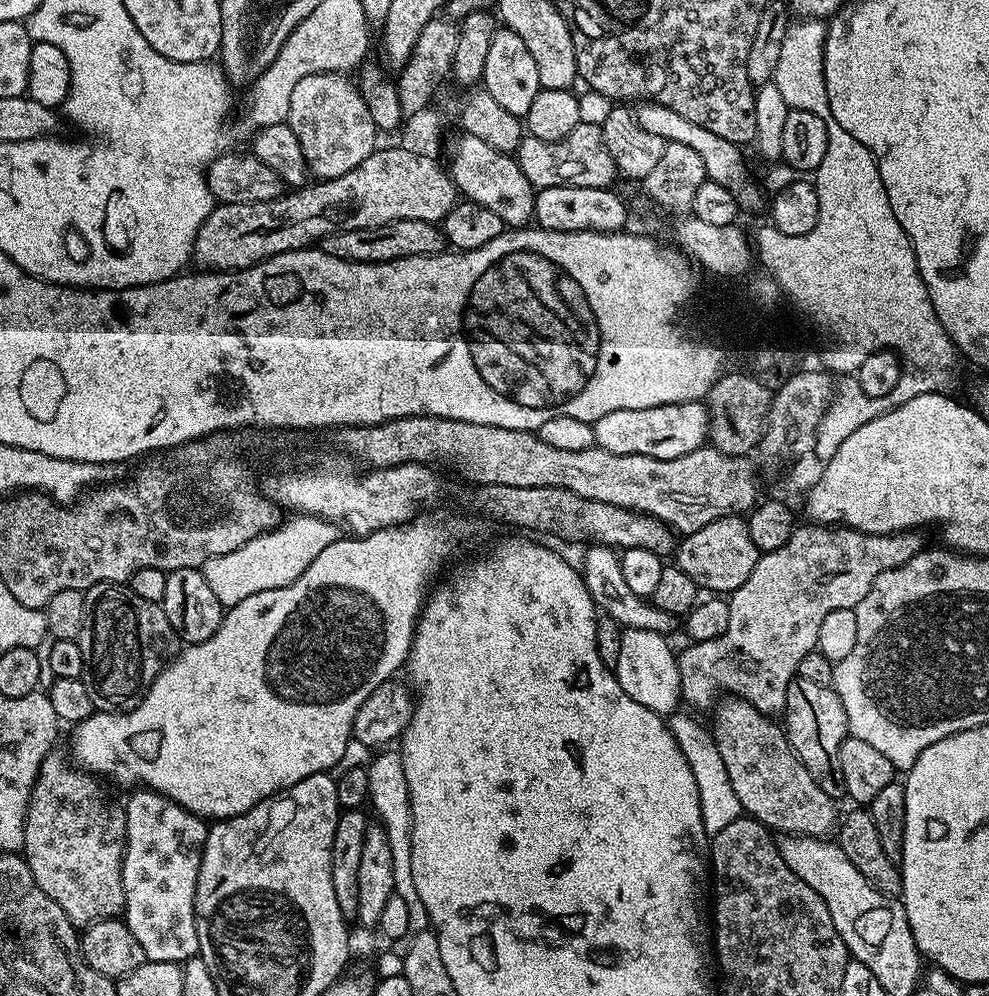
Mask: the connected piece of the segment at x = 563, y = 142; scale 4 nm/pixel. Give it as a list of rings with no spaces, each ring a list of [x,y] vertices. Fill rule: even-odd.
[[[581,122],[558,142],[542,142],[542,138],[525,135],[514,153],[522,174],[539,190],[550,186],[594,186],[595,188],[612,188],[618,180],[616,163],[602,142],[600,124]]]

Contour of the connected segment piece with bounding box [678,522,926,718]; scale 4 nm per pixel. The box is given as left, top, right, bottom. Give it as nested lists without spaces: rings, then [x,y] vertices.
[[[808,522],[805,525],[805,528],[804,525],[797,526],[790,534],[790,539],[782,546],[778,546],[778,550],[770,550],[761,554],[754,566],[754,570],[750,570],[750,578],[746,578],[746,582],[742,582],[742,586],[738,586],[738,590],[731,593],[729,600],[732,601],[728,604],[728,621],[725,624],[723,621],[720,636],[718,638],[697,640],[689,643],[687,645],[689,648],[684,653],[682,651],[679,653],[680,694],[685,705],[693,704],[696,708],[709,707],[708,709],[711,709],[721,699],[722,694],[727,693],[729,697],[745,700],[750,706],[754,706],[759,710],[763,716],[779,717],[786,706],[786,690],[790,686],[790,682],[797,679],[798,662],[802,662],[802,658],[806,658],[806,654],[817,651],[818,630],[822,627],[822,621],[826,618],[826,614],[830,614],[834,610],[846,610],[847,608],[855,610],[862,602],[862,598],[866,598],[866,594],[870,594],[870,586],[874,582],[874,578],[878,578],[878,574],[882,574],[886,570],[894,570],[898,566],[910,562],[910,558],[914,558],[919,552],[925,551],[926,548],[923,538],[920,537],[923,535],[916,530],[910,532],[891,532],[890,534],[866,534],[853,528],[841,528],[826,524]]]

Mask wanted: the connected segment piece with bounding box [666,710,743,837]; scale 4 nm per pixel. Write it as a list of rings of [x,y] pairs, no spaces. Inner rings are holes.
[[[684,710],[671,713],[666,723],[671,730],[672,737],[678,742],[683,756],[690,762],[694,780],[698,784],[703,828],[709,837],[714,837],[743,813],[738,796],[734,793],[734,788],[730,783],[730,776],[726,771],[725,763],[722,761],[722,756],[718,754],[711,731],[705,725],[703,727],[690,715],[684,713]]]

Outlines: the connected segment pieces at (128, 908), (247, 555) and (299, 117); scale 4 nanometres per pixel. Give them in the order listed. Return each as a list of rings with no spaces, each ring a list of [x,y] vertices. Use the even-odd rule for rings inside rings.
[[[136,790],[123,805],[126,842],[122,862],[122,886],[126,923],[148,960],[180,964],[197,955],[198,930],[194,918],[194,894],[202,843],[209,825],[190,810],[151,790]]]
[[[293,515],[285,519],[276,528],[263,532],[258,538],[250,538],[246,546],[238,546],[238,550],[230,550],[230,554],[222,554],[218,558],[210,558],[202,569],[206,583],[225,609],[232,608],[242,598],[250,598],[250,594],[262,594],[262,590],[278,590],[282,586],[290,586],[330,546],[338,539],[335,523],[322,520],[318,516]]]
[[[343,72],[310,74],[310,78],[302,78],[290,94],[290,114],[286,122],[298,138],[309,173],[322,180],[338,178],[354,170],[358,162],[366,162],[378,147],[374,118],[370,118],[357,81],[348,79],[352,78]]]

